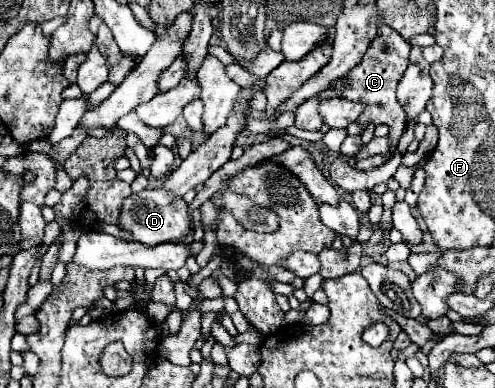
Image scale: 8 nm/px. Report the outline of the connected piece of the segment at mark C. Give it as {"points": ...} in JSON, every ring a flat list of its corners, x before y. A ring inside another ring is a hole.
{"points":[[379,23,379,35,375,37,375,41,369,45,367,53,363,55,363,61,349,73,349,89,343,93,345,99,355,99,355,101,363,101,365,103,365,111,361,113,359,121,365,125,369,121,373,121,375,125,379,123,385,123,389,127,389,154,388,155,376,155,356,163,356,168,359,170,368,170,371,167,377,167,377,165,383,165,393,155,398,147,399,139,405,131,405,111,401,109,401,105,397,103,397,97,395,97,395,89,397,89,397,83,399,79,403,77,405,73,405,65,407,65,407,57,409,57,409,51,411,51,411,45,397,33,393,31,391,27,387,27,385,23]]}

